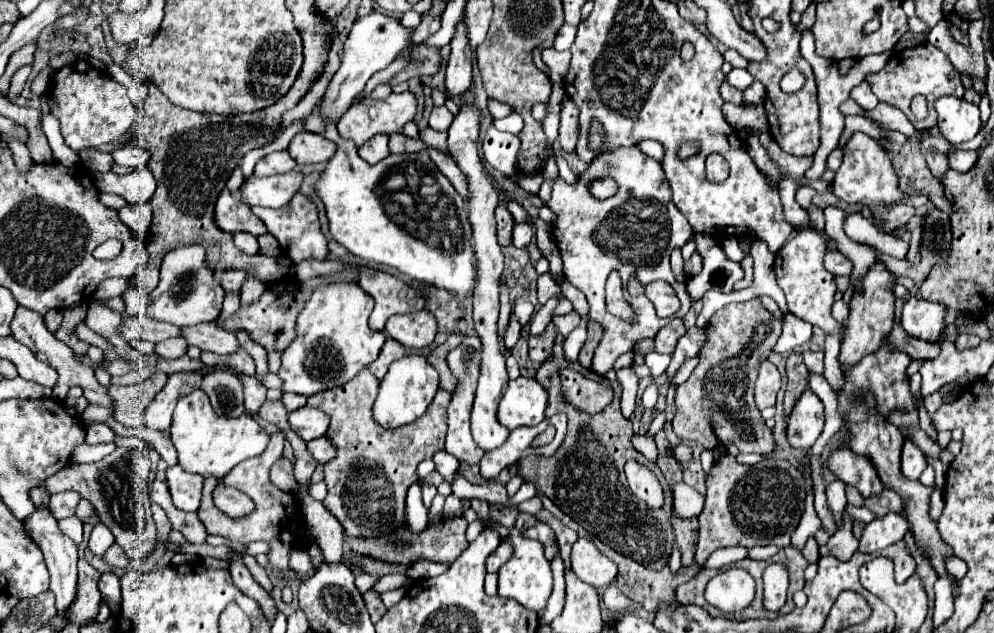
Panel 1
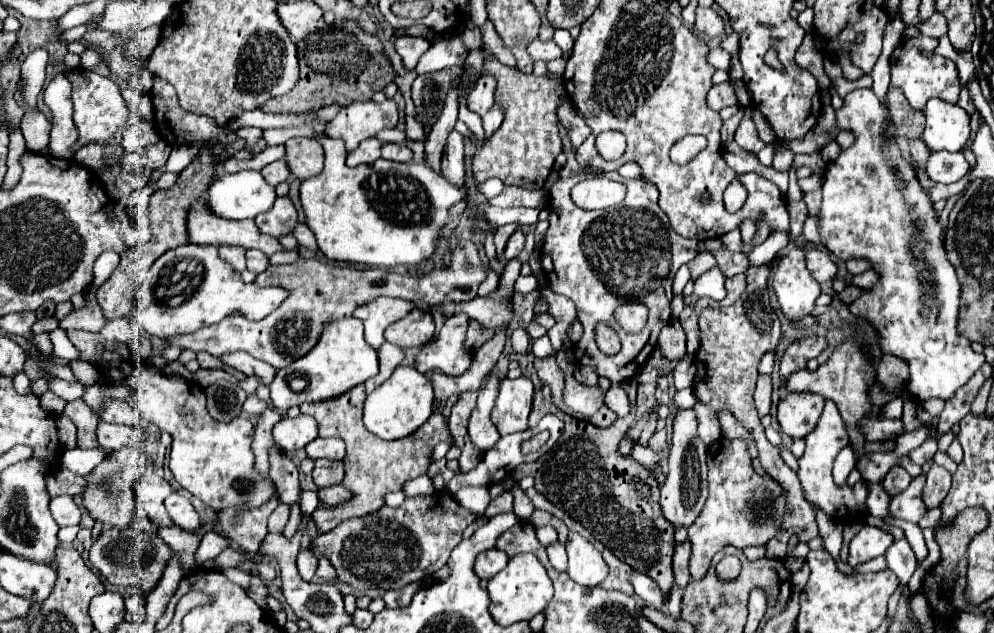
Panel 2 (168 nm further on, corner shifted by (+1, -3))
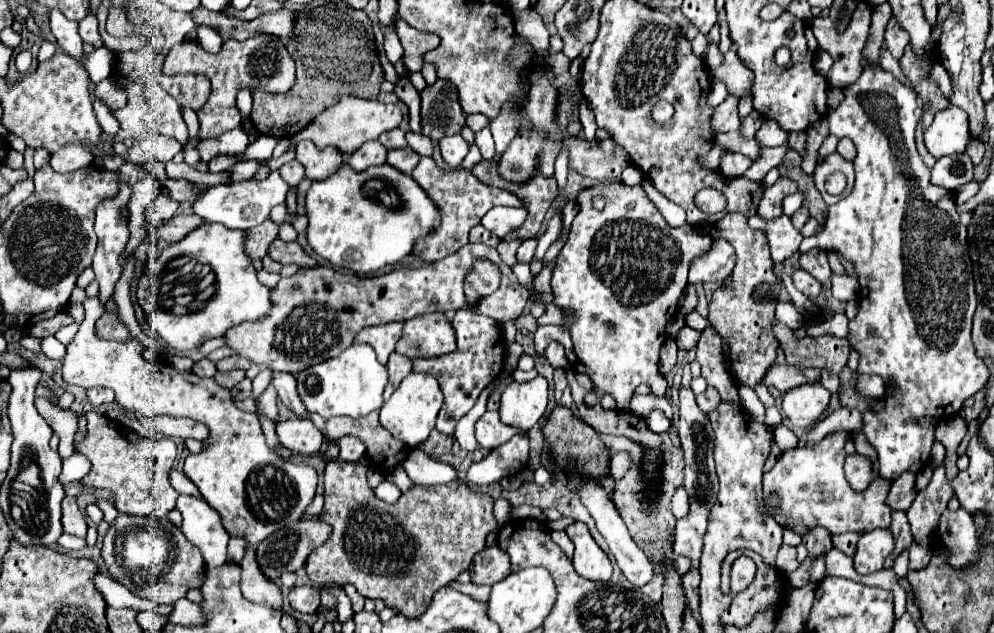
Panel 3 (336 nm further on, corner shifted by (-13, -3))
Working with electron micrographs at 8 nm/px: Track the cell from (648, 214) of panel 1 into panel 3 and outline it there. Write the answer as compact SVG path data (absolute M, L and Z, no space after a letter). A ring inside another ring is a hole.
M610 181L606 185L596 185L580 191L580 213L574 217L572 231L568 235L566 245L562 247L554 273L552 273L552 293L554 305L564 311L566 319L572 323L562 325L546 325L538 327L534 333L534 349L536 355L544 357L546 347L552 341L570 343L572 353L584 367L574 367L576 371L586 373L594 387L586 393L586 405L598 405L604 395L612 395L618 405L630 405L630 397L638 385L648 385L652 395L664 397L666 379L658 371L658 351L666 339L666 325L678 311L678 299L686 287L688 265L694 257L704 255L710 245L710 235L696 235L690 225L680 229L670 227L658 209L646 197L642 185L626 187L618 181ZM602 195L606 199L606 209L596 211L592 207L592 199Z

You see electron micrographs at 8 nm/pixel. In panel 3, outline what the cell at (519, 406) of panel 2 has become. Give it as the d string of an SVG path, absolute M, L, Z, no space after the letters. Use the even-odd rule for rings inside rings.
M536 377L528 383L508 383L500 397L500 421L522 431L536 425L546 411L548 383L544 377Z

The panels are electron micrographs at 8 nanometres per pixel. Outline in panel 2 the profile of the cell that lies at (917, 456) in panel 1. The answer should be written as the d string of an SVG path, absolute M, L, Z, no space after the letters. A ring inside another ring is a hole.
M894 465L894 467L888 471L888 475L884 477L882 487L888 491L888 495L896 495L896 493L904 491L904 489L910 485L910 479L912 479L912 477L908 475L908 471L904 471L904 467Z

